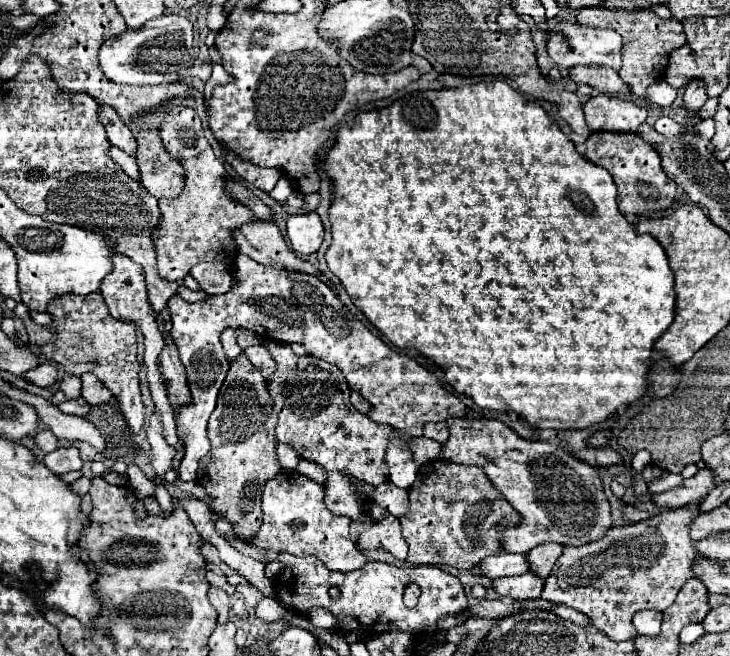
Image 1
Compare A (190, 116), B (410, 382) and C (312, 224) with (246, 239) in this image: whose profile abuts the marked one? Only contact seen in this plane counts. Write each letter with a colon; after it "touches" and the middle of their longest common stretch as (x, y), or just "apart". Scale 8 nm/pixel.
A: touches (237, 229)
B: touches (287, 269)
C: touches (290, 246)

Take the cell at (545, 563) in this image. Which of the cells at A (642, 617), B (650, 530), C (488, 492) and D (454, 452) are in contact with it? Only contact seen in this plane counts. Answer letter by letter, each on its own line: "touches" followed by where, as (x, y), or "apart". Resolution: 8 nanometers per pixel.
A: apart
B: touches (554, 563)
C: apart
D: touches (544, 543)

